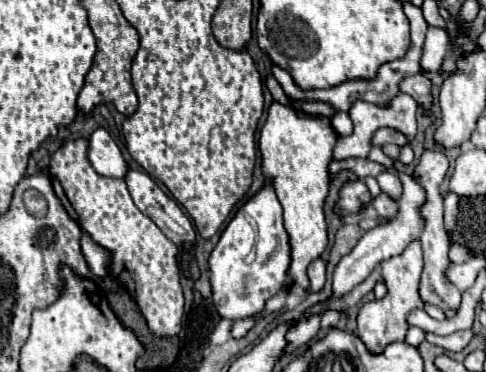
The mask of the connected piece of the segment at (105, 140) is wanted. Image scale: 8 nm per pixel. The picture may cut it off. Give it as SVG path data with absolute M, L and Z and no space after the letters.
M95 129L87 139L87 159L99 175L125 177L127 163L121 157L117 143L105 129Z

